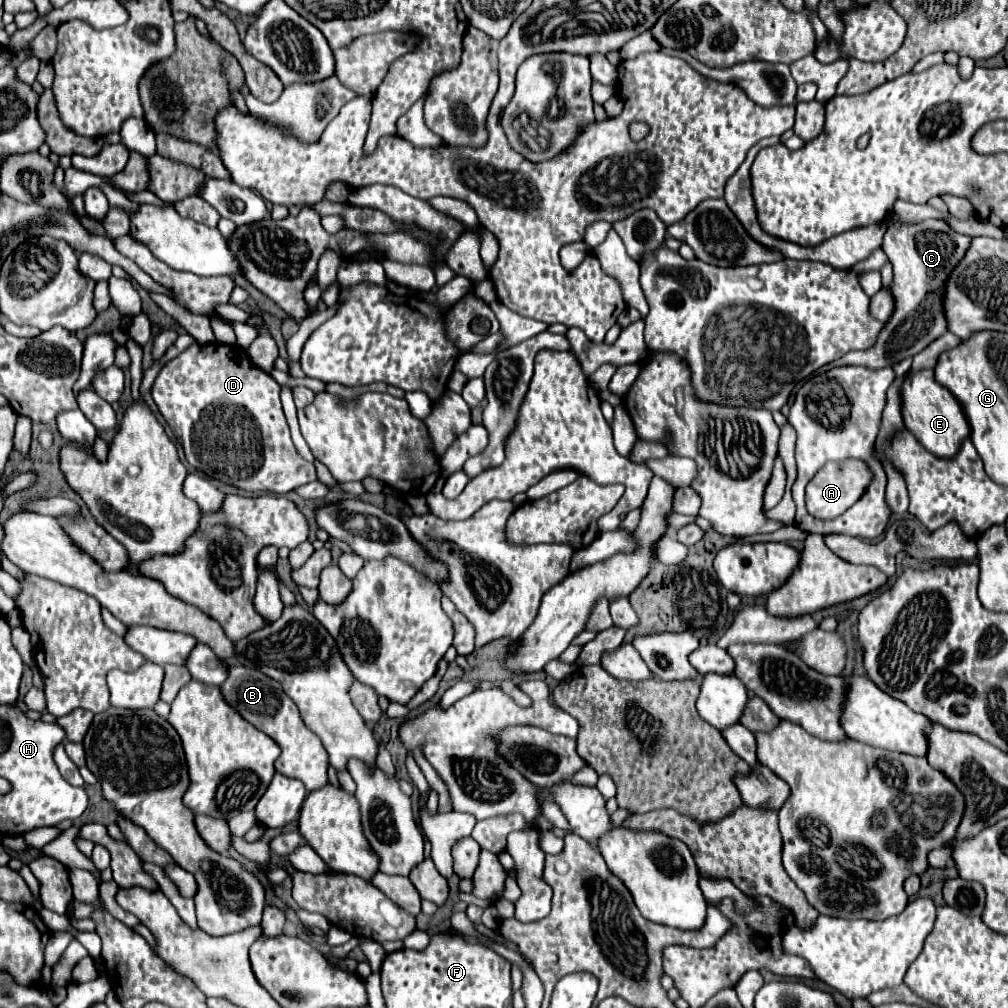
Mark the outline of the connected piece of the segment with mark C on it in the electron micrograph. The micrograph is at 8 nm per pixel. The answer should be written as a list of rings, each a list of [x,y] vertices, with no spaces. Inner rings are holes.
[[[925,220],[921,224],[893,224],[887,228],[883,238],[883,250],[893,264],[893,302],[895,310],[887,322],[897,322],[897,336],[889,334],[887,330],[877,336],[877,342],[867,350],[849,352],[837,362],[831,362],[805,380],[795,384],[788,405],[792,405],[798,390],[805,382],[817,374],[840,366],[865,366],[871,370],[889,368],[905,358],[913,358],[921,350],[925,350],[933,340],[947,332],[947,318],[945,318],[945,286],[955,270],[955,264],[963,260],[967,248],[971,246],[971,236],[959,234],[951,230],[943,220]]]

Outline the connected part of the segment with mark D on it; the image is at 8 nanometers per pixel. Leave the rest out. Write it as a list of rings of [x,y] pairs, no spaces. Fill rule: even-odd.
[[[195,344],[189,346],[183,354],[161,366],[151,388],[151,396],[159,412],[165,416],[173,434],[181,442],[185,458],[193,468],[201,470],[209,478],[241,490],[287,494],[297,486],[317,480],[317,476],[315,466],[301,460],[291,442],[279,394],[281,386],[271,374],[257,368],[239,346],[225,344],[205,344],[197,348]]]

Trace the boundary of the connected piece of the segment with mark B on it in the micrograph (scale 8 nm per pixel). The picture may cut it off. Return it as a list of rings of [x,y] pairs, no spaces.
[[[231,666],[229,678],[221,686],[225,700],[255,728],[271,736],[279,748],[281,756],[275,760],[275,770],[283,776],[297,778],[305,784],[309,792],[323,788],[327,780],[327,768],[329,768],[329,754],[321,740],[303,724],[303,718],[299,716],[299,708],[295,702],[283,692],[283,688],[265,676],[259,670],[245,668],[245,666]]]

